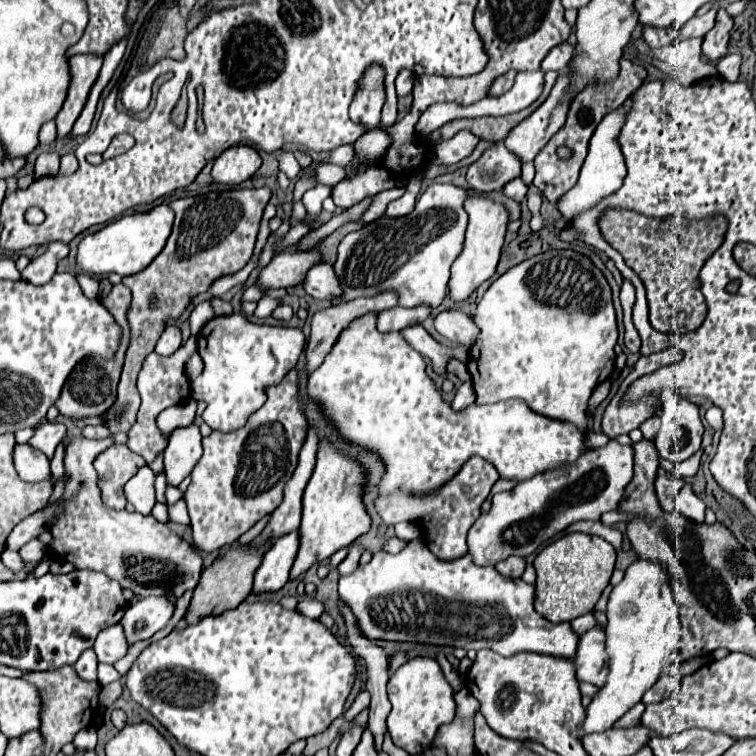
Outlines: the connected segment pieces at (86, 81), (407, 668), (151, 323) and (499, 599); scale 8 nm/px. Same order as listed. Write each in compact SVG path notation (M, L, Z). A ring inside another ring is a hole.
M74 55L68 59L70 65L70 89L68 89L68 97L56 117L56 127L58 127L58 137L64 139L70 131L72 125L76 123L90 87L94 85L98 71L102 67L102 57L100 55Z
M414 657L406 661L388 681L388 699L392 711L388 715L388 731L394 745L406 749L410 755L418 755L430 747L436 729L454 719L456 703L454 689L446 681L440 665L430 657Z
M260 187L206 193L170 201L170 209L176 213L176 219L166 247L146 269L136 275L122 277L122 283L132 291L132 305L128 309L132 339L126 351L122 379L118 385L118 399L104 415L106 425L112 433L128 431L130 425L134 425L134 417L138 413L136 377L146 355L154 351L166 321L178 319L180 313L188 307L190 299L204 293L216 277L236 273L250 261L268 199L270 189Z
M420 539L410 541L398 555L384 551L376 553L366 567L358 567L352 575L340 577L338 593L340 599L352 607L352 613L368 639L416 641L440 647L452 645L466 651L490 647L502 657L534 651L568 659L574 657L578 645L578 635L568 621L552 623L534 609L534 585L528 585L522 579L514 581L502 577L490 565L478 567L470 555L454 561L440 561ZM410 591L420 595L420 603L416 601L416 605L400 609L398 621L378 621L378 617L370 613L370 601L374 601L374 597L390 597L390 593L404 595Z

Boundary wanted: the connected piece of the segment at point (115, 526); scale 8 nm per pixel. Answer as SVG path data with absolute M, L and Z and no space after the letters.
M112 435L102 441L78 437L68 443L64 455L66 473L70 477L64 493L66 505L64 515L50 529L54 541L48 545L48 553L52 557L56 553L58 557L74 563L78 569L102 571L140 597L166 595L166 589L172 589L174 597L180 597L184 591L198 585L202 559L182 537L172 533L166 524L163 525L151 514L144 516L138 512L116 511L102 503L92 461L102 449L112 444Z

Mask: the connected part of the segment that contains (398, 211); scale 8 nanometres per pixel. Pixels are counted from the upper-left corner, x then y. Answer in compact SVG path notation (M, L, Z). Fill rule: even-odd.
M414 181L408 183L408 191L406 191L400 199L390 201L390 205L386 207L386 215L390 215L390 217L402 217L402 215L408 215L408 213L414 209L418 191L420 191L420 187L416 187Z

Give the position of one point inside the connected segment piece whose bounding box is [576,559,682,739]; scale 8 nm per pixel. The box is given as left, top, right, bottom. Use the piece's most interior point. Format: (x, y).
(643, 628)

